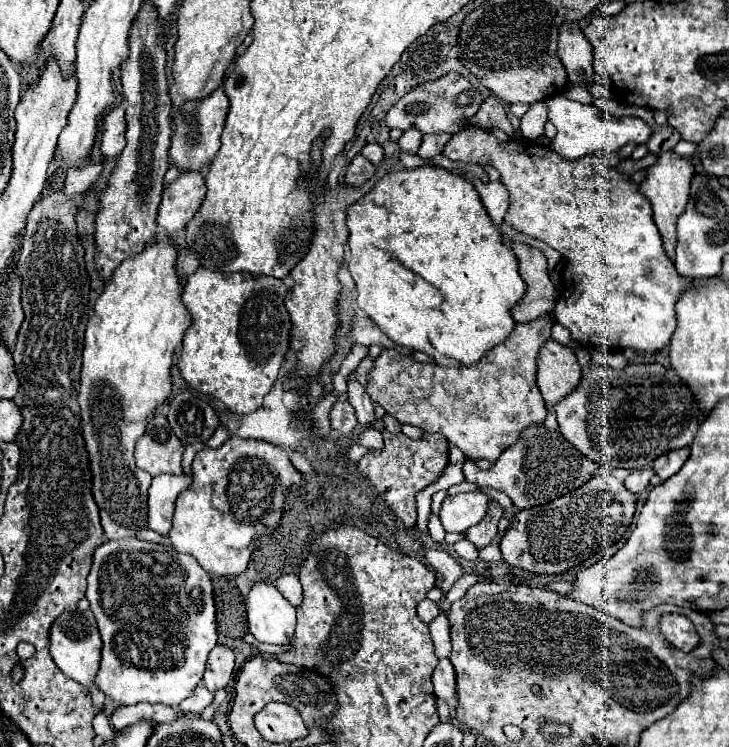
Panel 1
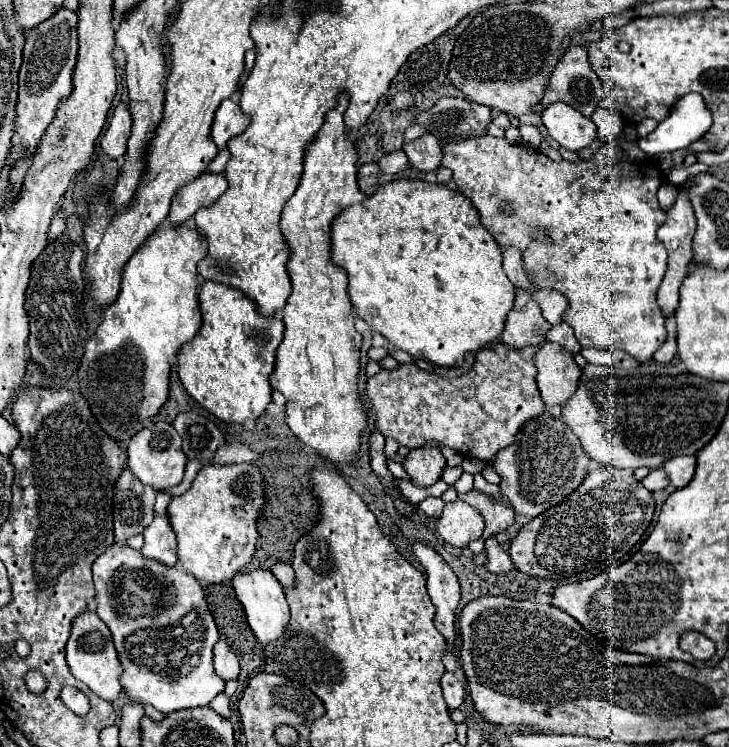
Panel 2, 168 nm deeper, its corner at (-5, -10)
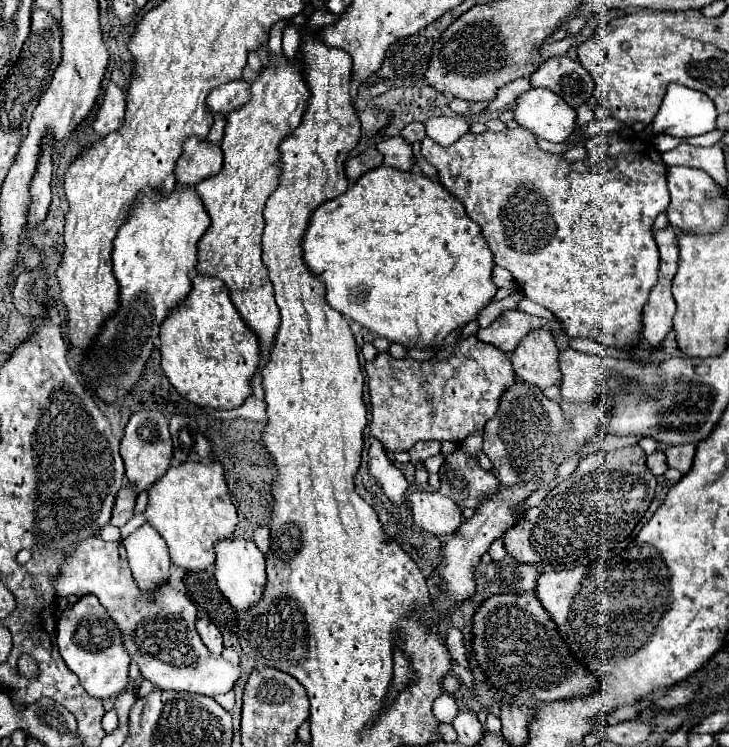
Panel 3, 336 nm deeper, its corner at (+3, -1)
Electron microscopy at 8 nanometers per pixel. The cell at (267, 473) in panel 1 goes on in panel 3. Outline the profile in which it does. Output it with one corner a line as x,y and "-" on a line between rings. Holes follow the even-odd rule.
188,461
170,467
148,491
146,521
164,537
170,549
172,563
188,571
204,571
214,565
214,545
222,539
232,539
238,527
236,507
232,505
226,471
218,461
198,463

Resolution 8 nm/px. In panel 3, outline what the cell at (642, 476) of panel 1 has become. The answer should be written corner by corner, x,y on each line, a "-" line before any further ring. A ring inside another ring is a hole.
656,451
656,453
648,455
646,465
648,465
650,473
652,473
652,475
656,475
656,477
658,477
658,475
662,475
662,473
666,473
666,469
668,469
668,465
666,465
666,457
664,457
664,453
662,453
662,451

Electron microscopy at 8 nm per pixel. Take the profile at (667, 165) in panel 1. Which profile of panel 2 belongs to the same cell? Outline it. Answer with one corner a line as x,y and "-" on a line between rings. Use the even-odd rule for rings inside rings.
678,188
678,198
676,198
674,206
670,210
666,210
666,216
668,216
666,224
658,228
658,240
668,250
668,272
662,280
662,286
658,288
658,306
664,310
664,318
668,318
670,314
676,312
676,308
678,308
678,290
680,290
682,280
688,276
688,270
690,270
688,264
692,262
692,236
694,236
694,230
696,230
696,218
694,218
690,200
688,200
688,196
682,188

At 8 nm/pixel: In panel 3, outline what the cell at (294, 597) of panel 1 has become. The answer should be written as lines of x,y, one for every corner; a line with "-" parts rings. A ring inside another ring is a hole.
258,527
254,531
254,543
262,551
262,555
270,553
270,531
268,531
268,527

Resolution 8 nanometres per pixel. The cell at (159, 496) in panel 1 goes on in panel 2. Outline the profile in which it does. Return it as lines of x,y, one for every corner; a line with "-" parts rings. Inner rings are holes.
154,516
152,524
144,530
144,558
162,562
166,566
176,566
176,534
170,528
168,516

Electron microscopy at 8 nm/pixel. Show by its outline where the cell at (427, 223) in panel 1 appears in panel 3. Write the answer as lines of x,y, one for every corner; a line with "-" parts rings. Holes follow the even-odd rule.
386,165
364,173
352,187
346,189
344,195
322,203
312,213
310,225
304,235
304,261
326,283
326,297
328,297
326,301
330,303
330,307
334,307
342,315
350,317
352,321
364,325
366,329
378,333
380,337
386,337
392,343
404,345
406,349
440,349
444,345
444,339
454,329
460,329
466,323
478,319
480,311
494,299
494,295
498,291
498,287
492,281
492,269
494,269
492,251
482,237
480,225
466,215
464,205
450,191
446,191
446,187
440,181
432,181
430,177
426,177
420,171
400,171
400,169
386,167

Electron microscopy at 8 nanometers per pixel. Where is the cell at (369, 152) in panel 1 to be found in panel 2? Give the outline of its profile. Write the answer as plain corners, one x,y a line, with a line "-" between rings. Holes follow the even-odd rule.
402,150
398,152
392,152
392,154
384,154
380,160
378,160
380,168
384,174
390,174
390,176
396,176
400,172
404,172
406,168
410,168
410,162
406,158
406,154

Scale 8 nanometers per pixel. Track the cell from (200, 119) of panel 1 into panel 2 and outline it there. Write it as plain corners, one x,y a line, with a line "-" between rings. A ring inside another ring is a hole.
224,100
214,116
212,124
212,140
218,146
218,150
226,148
228,140
242,134
250,122
250,116
242,114
240,106
232,100

